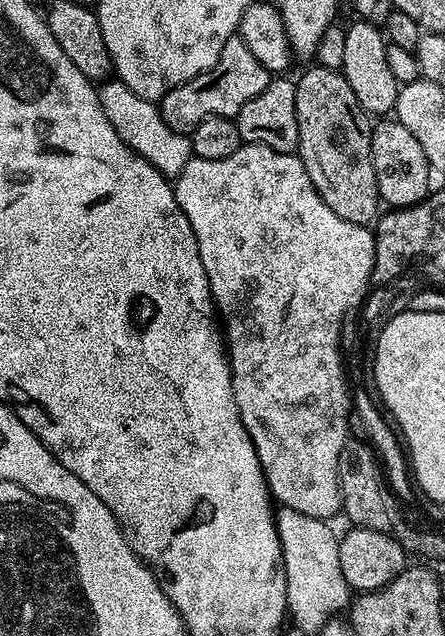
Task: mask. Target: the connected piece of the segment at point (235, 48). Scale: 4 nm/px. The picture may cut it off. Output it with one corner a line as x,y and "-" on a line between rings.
237,37
230,39
224,45
216,65
204,73
200,73
195,79
189,79
174,87
160,100
160,110
164,121
172,129
183,133
193,132
194,127
200,121
204,121
210,115
219,115
225,119
234,119
256,93
264,93
272,78
272,72
264,69
248,45

